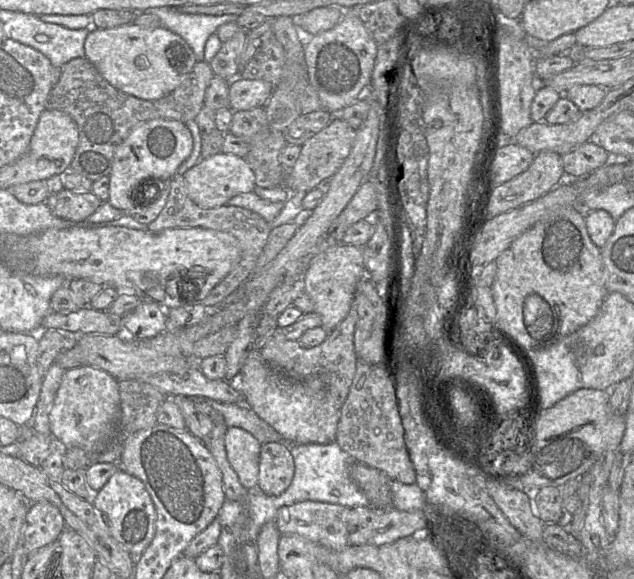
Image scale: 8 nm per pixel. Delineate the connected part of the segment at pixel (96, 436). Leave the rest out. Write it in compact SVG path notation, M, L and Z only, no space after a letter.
M80 366L65 371L49 414L51 435L63 451L79 447L87 452L103 452L112 439L120 417L118 381L93 366Z

